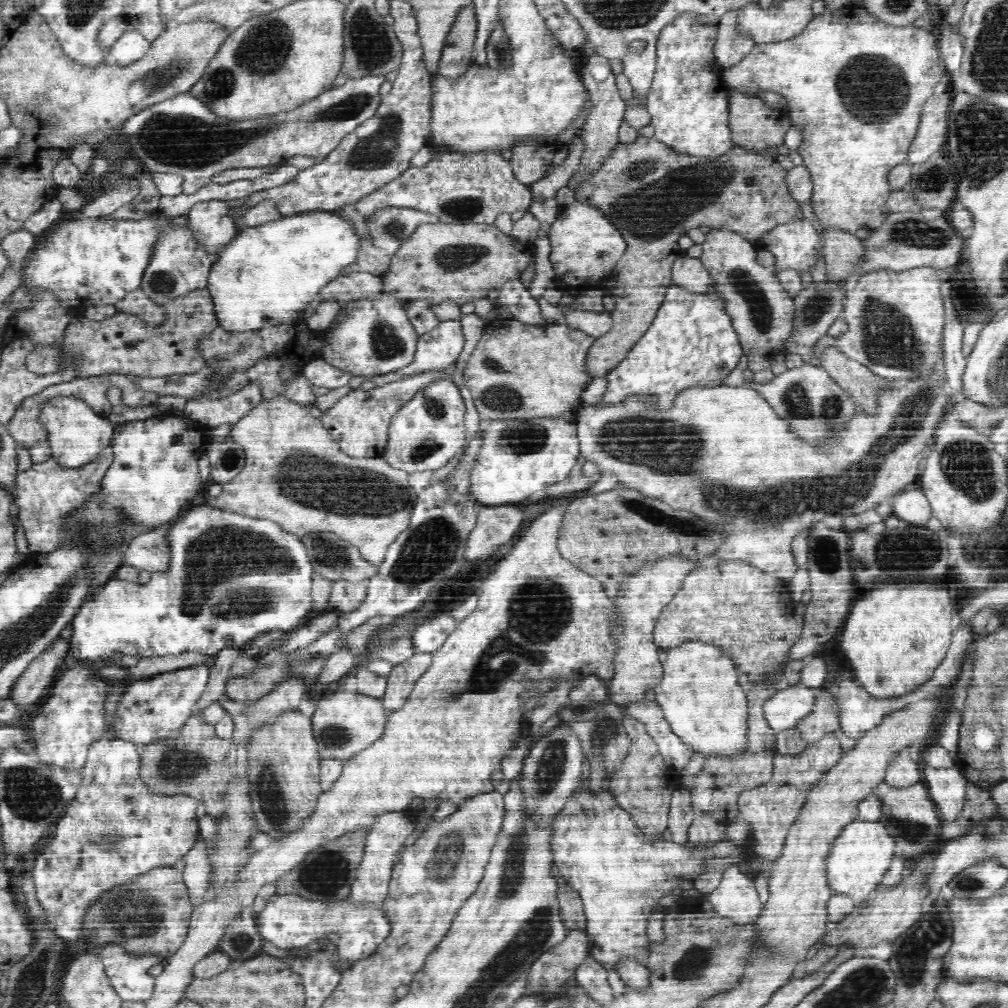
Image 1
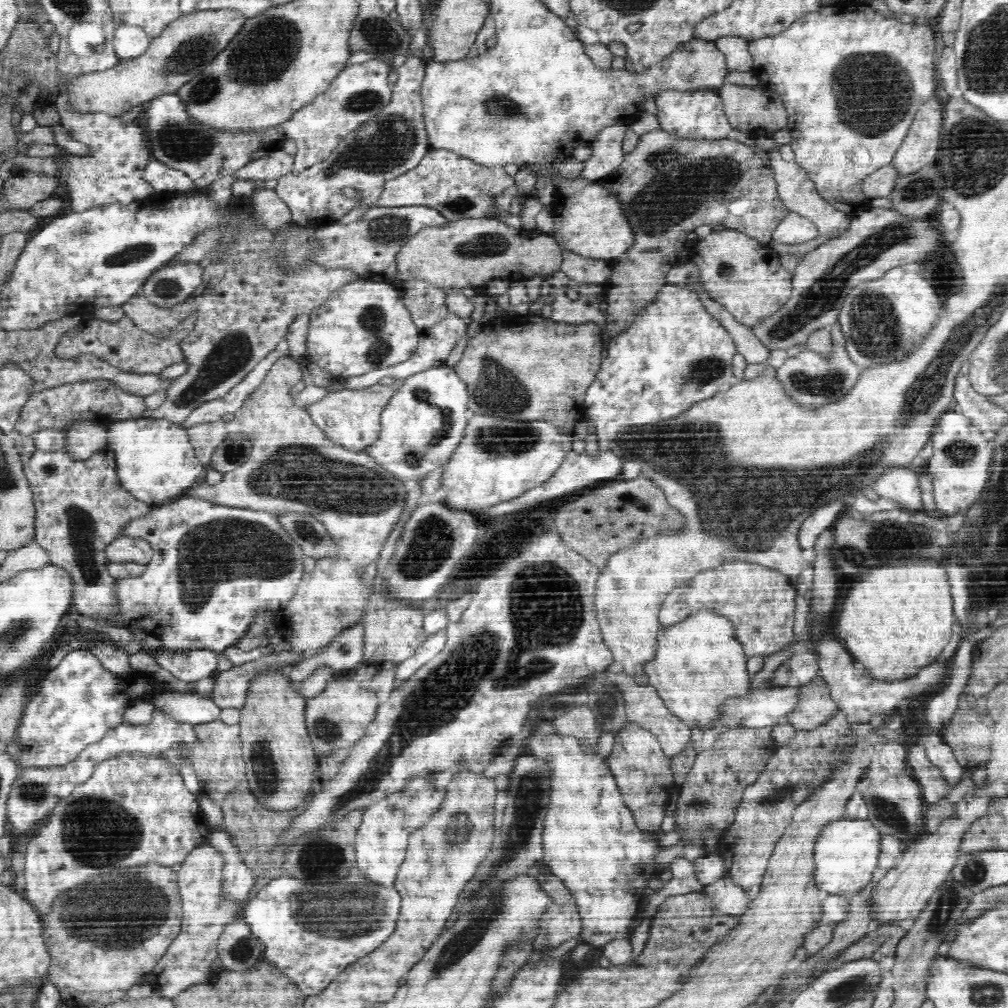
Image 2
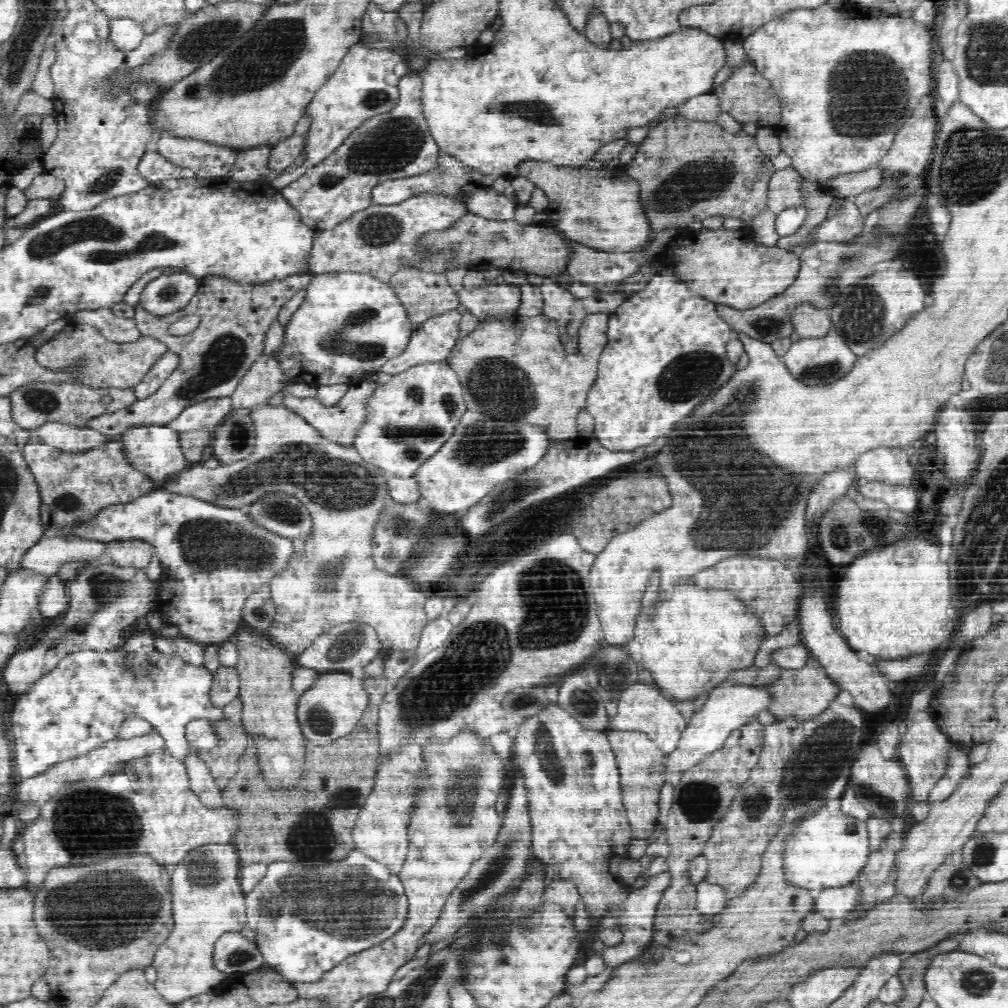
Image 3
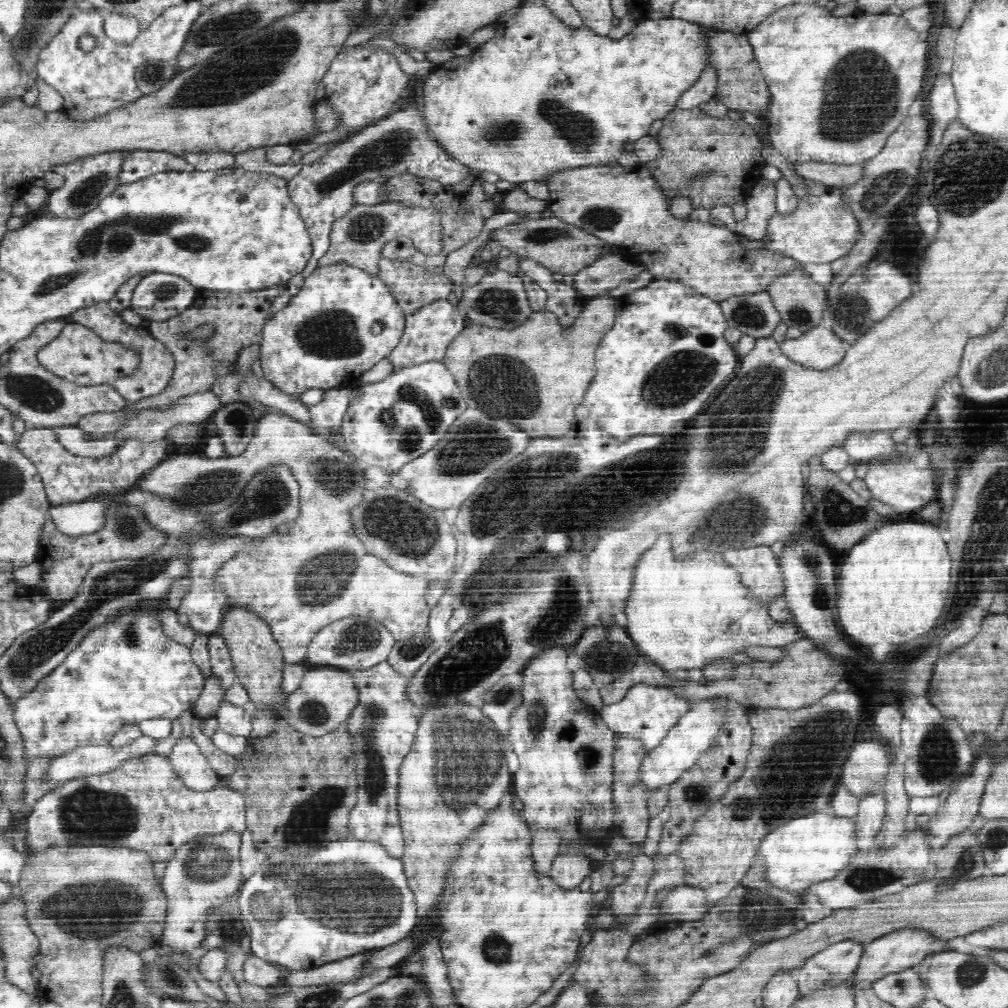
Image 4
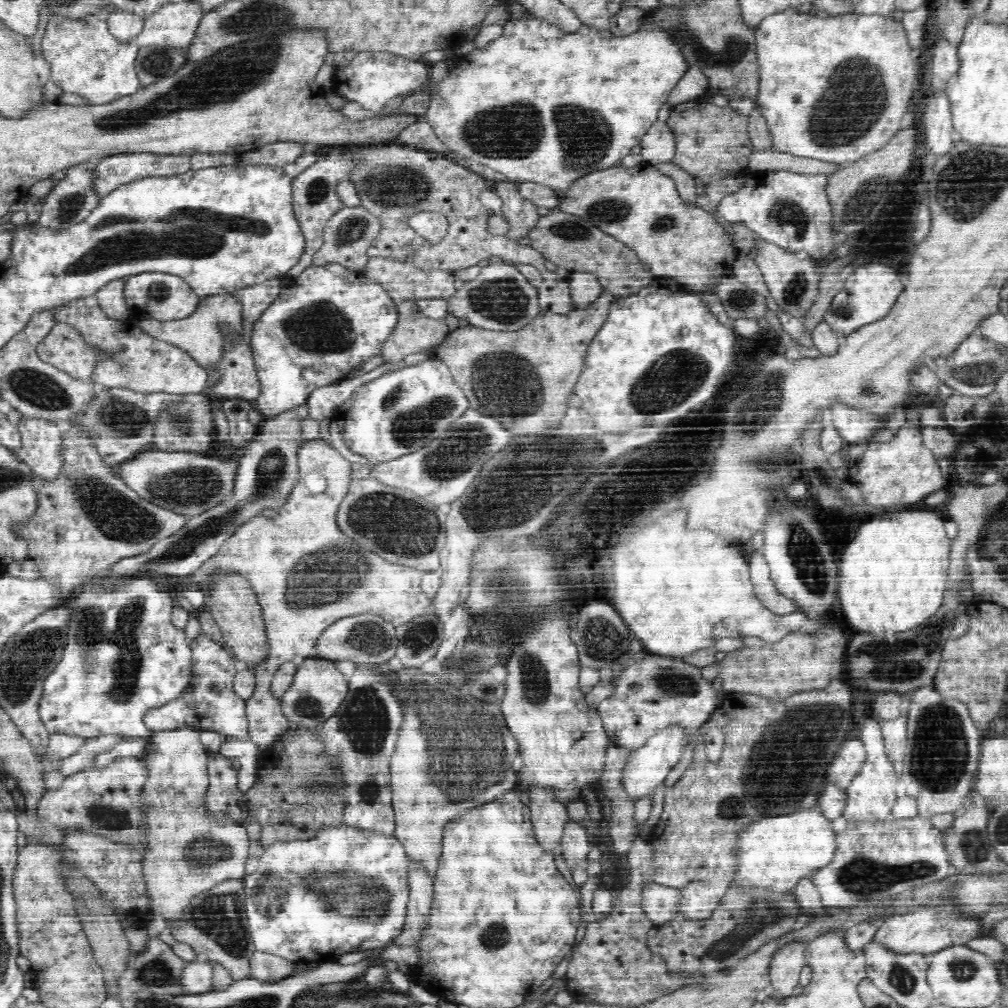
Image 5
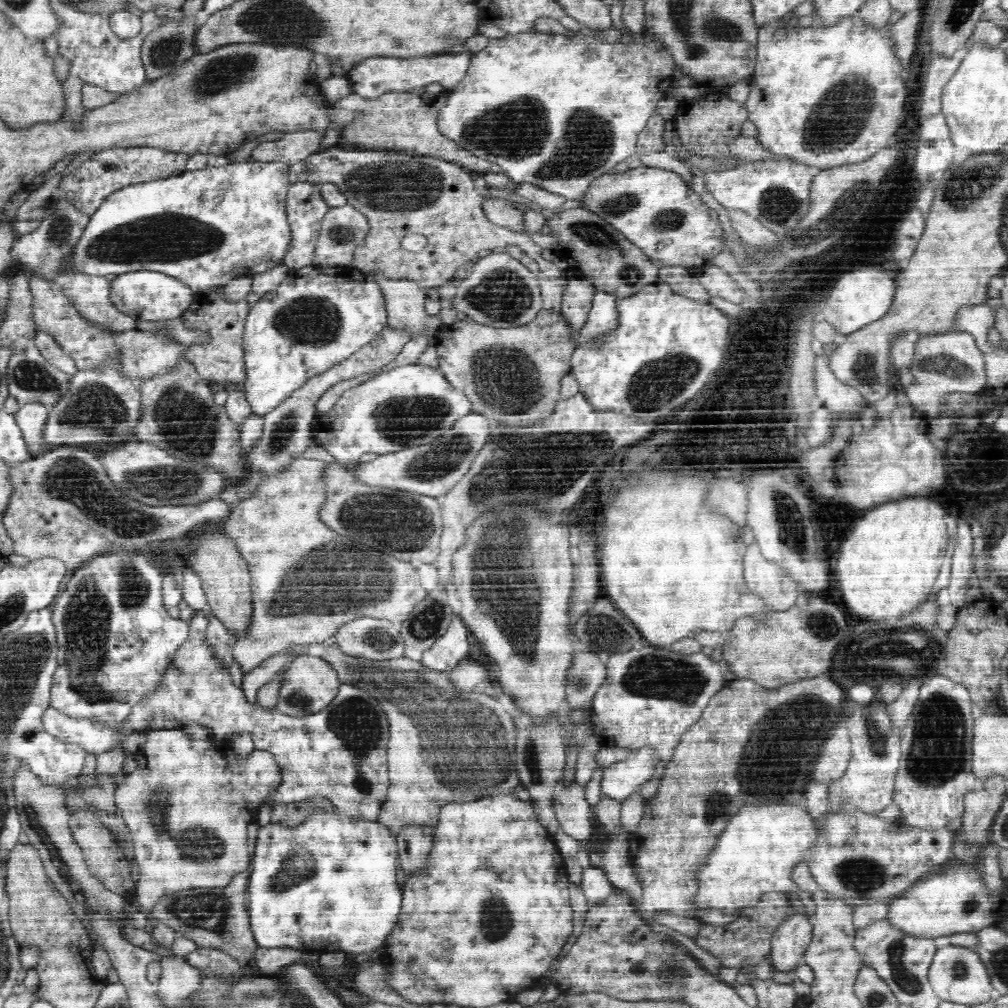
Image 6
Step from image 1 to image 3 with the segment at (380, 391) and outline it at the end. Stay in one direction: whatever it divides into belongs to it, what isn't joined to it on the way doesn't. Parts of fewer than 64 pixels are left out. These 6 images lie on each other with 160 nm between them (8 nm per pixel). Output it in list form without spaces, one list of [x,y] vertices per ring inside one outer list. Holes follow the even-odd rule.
[[[356,380],[350,383],[350,388],[342,400],[336,406],[325,406],[316,398],[297,398],[287,393],[282,406],[292,410],[299,417],[308,421],[308,424],[314,426],[318,433],[327,440],[340,445],[354,445],[355,436],[358,435],[358,428],[362,426],[362,422],[367,418],[367,406],[364,403],[371,398],[371,394],[375,392],[377,384]]]

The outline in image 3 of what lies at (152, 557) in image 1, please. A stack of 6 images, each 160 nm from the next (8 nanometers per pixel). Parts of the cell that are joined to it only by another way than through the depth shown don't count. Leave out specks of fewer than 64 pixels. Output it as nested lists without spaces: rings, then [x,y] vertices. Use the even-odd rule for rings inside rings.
[[[42,535],[21,558],[21,568],[44,576],[56,575],[66,562],[97,558],[106,552],[106,543],[88,539]]]

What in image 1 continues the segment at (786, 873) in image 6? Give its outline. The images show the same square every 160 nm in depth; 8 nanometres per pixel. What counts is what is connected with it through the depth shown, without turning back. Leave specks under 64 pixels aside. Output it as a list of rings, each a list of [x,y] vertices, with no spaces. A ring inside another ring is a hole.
[[[857,819],[838,834],[836,842],[830,844],[831,852],[826,858],[828,885],[834,894],[847,895],[856,906],[869,899],[872,892],[880,888],[884,874],[891,868],[896,844],[886,832],[886,827],[878,822]]]

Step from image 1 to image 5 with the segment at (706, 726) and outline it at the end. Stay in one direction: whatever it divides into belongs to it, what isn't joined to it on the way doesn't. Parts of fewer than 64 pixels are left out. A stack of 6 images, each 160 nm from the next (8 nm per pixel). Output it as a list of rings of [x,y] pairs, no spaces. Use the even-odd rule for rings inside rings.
[[[684,510],[666,514],[648,526],[650,528],[642,528],[636,536],[630,534],[628,538],[622,536],[618,540],[638,544],[614,546],[614,602],[622,620],[651,654],[683,658],[698,650],[711,648],[716,640],[724,637],[742,639],[744,636],[757,636],[766,643],[775,643],[786,634],[819,632],[818,621],[810,620],[802,611],[783,615],[769,611],[754,596],[748,562],[738,554],[740,548],[724,538],[718,538],[710,530],[688,530]]]

